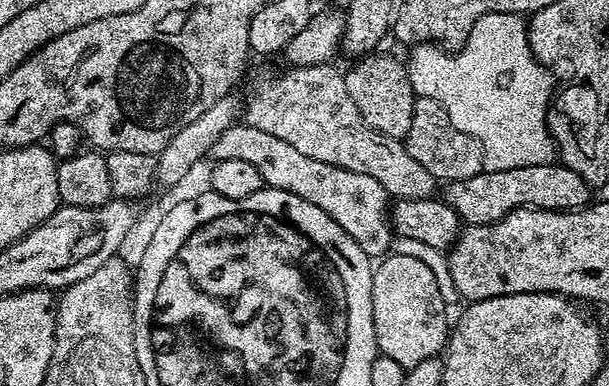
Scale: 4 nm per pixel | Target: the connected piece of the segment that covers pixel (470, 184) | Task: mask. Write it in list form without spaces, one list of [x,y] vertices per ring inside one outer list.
[[[558,160],[507,170],[486,168],[463,182],[447,182],[444,189],[444,201],[466,226],[487,226],[522,206],[533,206],[536,210],[581,210],[591,201],[592,193],[590,183],[582,179],[580,172],[572,172],[572,168]]]

